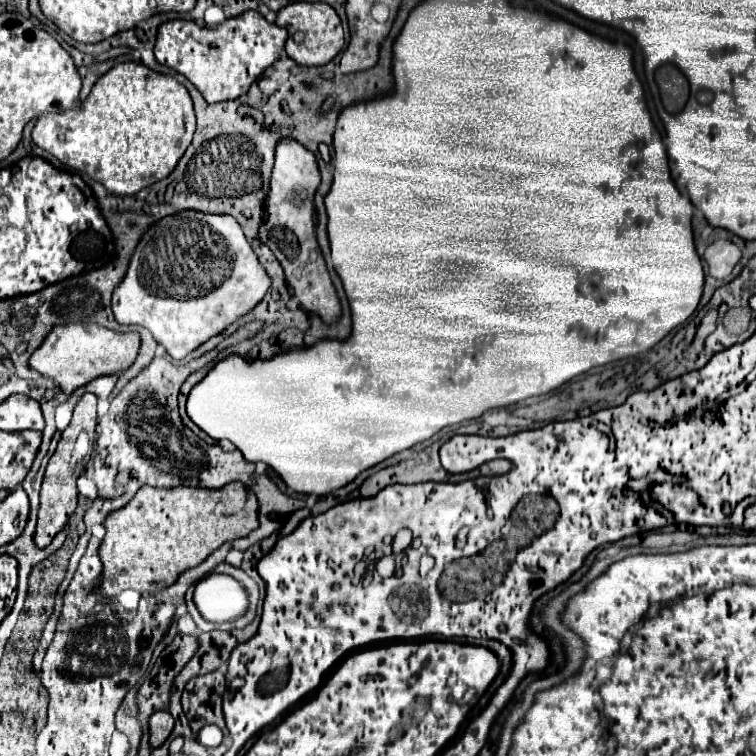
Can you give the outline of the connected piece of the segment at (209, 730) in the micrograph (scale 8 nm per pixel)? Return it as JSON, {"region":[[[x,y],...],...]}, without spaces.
{"region":[[[206,724],[200,732],[198,732],[198,740],[206,747],[217,747],[222,744],[222,730],[216,724]]]}

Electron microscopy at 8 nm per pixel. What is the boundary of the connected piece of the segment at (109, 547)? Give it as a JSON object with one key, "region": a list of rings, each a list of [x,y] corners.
{"region":[[[230,482],[220,490],[206,488],[188,488],[178,486],[172,490],[160,490],[152,486],[144,486],[138,494],[120,510],[108,514],[104,528],[106,536],[100,546],[100,560],[104,564],[100,592],[108,598],[120,594],[126,588],[132,588],[140,594],[158,592],[176,582],[176,578],[188,570],[204,562],[216,548],[220,548],[228,540],[244,538],[252,530],[260,526],[258,522],[258,498],[246,488],[242,482]]]}

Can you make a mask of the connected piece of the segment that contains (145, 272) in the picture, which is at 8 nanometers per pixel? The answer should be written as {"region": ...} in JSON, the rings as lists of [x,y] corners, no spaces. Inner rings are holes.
{"region":[[[184,210],[180,214],[162,218],[156,226],[152,226],[144,234],[144,238],[140,240],[140,244],[132,256],[132,262],[130,262],[130,268],[128,268],[124,280],[114,290],[112,310],[114,310],[118,324],[148,328],[152,332],[152,336],[156,338],[156,342],[162,344],[174,360],[182,360],[192,350],[196,350],[198,346],[208,342],[210,338],[222,334],[238,318],[246,316],[258,302],[262,302],[268,288],[270,288],[270,278],[268,278],[266,270],[262,268],[262,264],[258,262],[256,254],[252,252],[248,240],[244,238],[242,228],[238,226],[238,222],[232,216],[212,216],[212,214],[202,214],[202,212],[194,212],[194,210]],[[204,246],[216,246],[216,256],[214,254],[208,256],[210,252],[204,250]],[[190,262],[204,268],[202,280],[198,278],[198,282],[194,282],[188,278],[188,274],[192,270]],[[172,286],[176,288],[174,292],[170,292]]]}

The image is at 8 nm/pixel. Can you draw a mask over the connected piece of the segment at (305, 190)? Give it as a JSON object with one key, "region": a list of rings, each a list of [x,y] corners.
{"region":[[[282,138],[276,146],[276,162],[272,170],[272,180],[270,180],[270,192],[266,200],[266,220],[264,226],[260,226],[260,240],[274,252],[276,260],[286,272],[286,282],[292,294],[300,300],[302,308],[306,312],[318,314],[326,324],[338,322],[342,316],[342,308],[336,296],[336,290],[332,290],[332,280],[326,270],[326,262],[322,258],[322,252],[318,252],[318,242],[314,234],[314,194],[320,186],[320,170],[316,164],[316,156],[306,150],[300,142],[292,138]]]}

